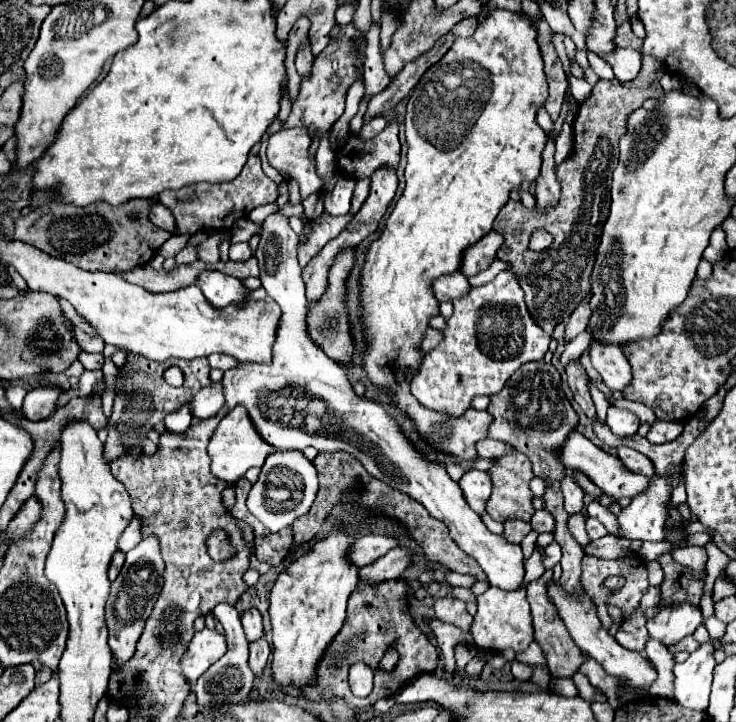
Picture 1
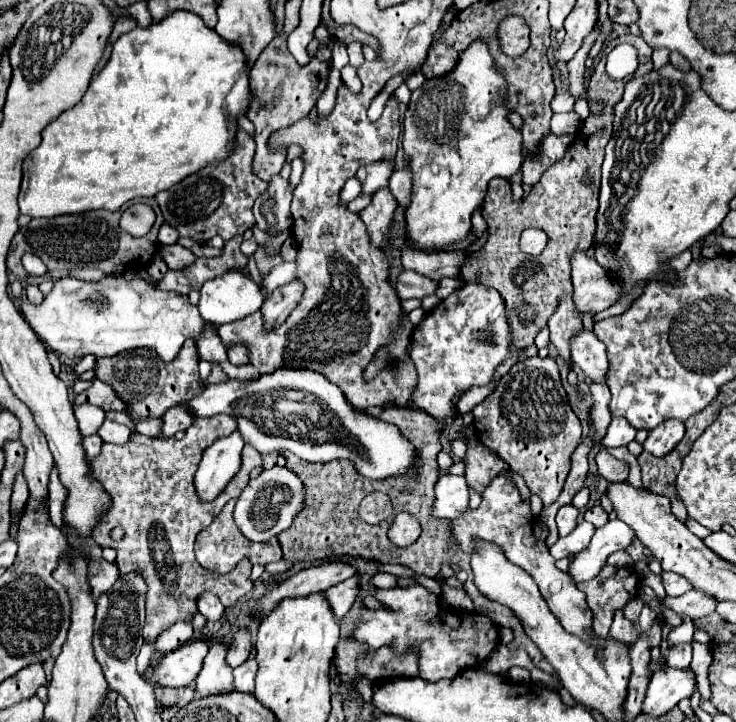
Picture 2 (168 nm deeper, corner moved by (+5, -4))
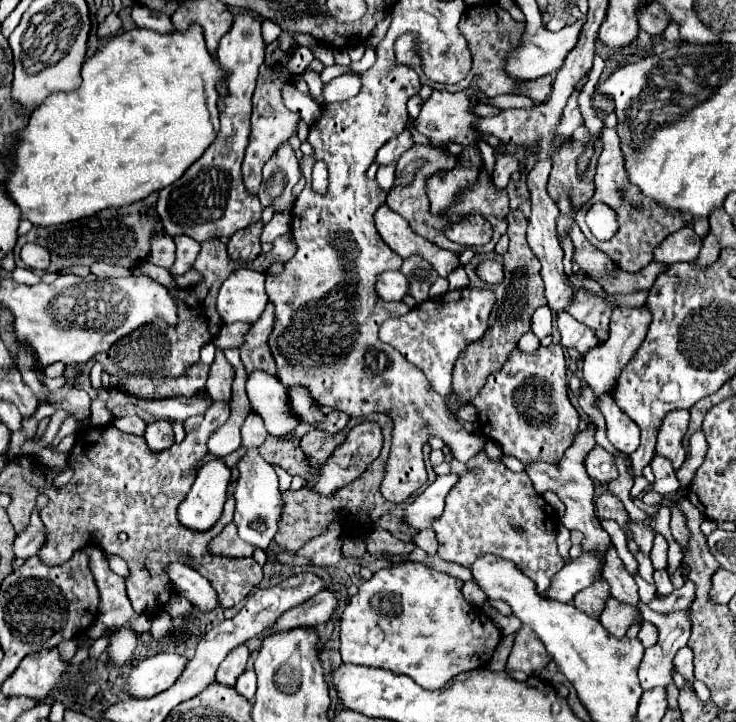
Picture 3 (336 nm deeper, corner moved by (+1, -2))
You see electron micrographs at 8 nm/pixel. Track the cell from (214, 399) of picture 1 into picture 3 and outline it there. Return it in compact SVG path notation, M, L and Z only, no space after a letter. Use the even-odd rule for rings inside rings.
M156 420L152 424L148 424L146 434L144 434L146 444L158 452L158 450L166 450L174 444L174 430L172 430L172 422L168 420Z

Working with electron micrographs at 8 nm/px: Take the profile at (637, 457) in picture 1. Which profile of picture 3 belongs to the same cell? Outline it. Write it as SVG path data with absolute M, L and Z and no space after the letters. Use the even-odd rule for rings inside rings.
M602 446L592 448L592 452L588 454L588 460L586 460L586 468L588 468L588 474L592 476L592 480L604 482L604 484L608 484L610 480L618 478L616 460Z

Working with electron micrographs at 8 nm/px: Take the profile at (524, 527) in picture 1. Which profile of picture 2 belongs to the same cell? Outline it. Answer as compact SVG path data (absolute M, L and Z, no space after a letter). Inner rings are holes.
M500 474L486 486L486 490L482 494L482 504L476 510L468 508L466 514L462 514L460 518L454 518L450 522L450 526L452 526L456 544L466 554L474 552L474 538L500 546L504 550L504 556L510 562L524 568L534 578L534 582L540 588L542 598L546 600L550 610L560 618L562 626L572 634L584 636L586 634L584 630L592 626L592 612L588 610L584 594L580 594L580 590L572 582L572 578L566 572L556 568L554 558L548 552L548 546L542 540L534 538L534 528L532 528L534 522L536 522L536 518L530 510L530 504L520 496L520 490L516 488L514 480ZM532 542L534 542L534 546L532 546Z

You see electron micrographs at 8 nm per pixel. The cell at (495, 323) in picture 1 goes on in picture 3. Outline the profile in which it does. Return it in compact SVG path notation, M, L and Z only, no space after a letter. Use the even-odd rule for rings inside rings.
M488 288L452 290L438 298L430 298L424 304L418 304L400 318L386 320L380 328L380 340L392 344L404 358L416 364L440 396L448 396L452 392L454 364L472 342L478 342L486 334L488 316L494 304L496 296Z

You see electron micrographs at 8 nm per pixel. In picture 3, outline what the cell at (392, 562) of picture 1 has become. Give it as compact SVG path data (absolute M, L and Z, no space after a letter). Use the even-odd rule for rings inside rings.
M322 590L316 596L312 596L310 600L306 600L304 604L284 612L284 616L280 616L280 620L276 620L276 624L272 626L272 630L288 630L288 628L296 628L296 626L320 626L326 624L334 610L338 608L338 594L334 590Z

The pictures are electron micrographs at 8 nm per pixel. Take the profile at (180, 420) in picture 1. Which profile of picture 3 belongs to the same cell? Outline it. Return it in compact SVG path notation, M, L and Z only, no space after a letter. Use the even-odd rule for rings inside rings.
M136 414L116 418L114 426L118 426L122 432L130 432L130 434L138 434L138 436L144 436L144 432L146 432L146 422Z

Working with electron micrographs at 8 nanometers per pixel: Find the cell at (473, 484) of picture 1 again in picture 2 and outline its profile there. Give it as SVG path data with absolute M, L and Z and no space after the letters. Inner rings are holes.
M442 474L436 482L436 500L432 504L434 518L458 518L468 508L468 484L464 476Z

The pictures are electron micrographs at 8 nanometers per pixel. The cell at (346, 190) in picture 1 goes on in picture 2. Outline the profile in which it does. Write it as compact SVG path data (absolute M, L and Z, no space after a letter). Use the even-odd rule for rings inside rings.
M352 176L348 182L346 182L346 186L344 186L344 190L342 190L342 202L350 202L350 200L354 200L358 194L362 192L362 186L360 186L360 180L356 178L356 176Z

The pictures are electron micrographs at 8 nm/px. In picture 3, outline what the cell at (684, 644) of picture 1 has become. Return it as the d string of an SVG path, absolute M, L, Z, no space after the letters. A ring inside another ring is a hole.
M688 580L684 582L682 588L674 590L670 596L664 598L652 598L648 602L648 608L660 614L668 614L668 612L680 612L680 610L688 610L690 604L694 602L694 584L688 584Z

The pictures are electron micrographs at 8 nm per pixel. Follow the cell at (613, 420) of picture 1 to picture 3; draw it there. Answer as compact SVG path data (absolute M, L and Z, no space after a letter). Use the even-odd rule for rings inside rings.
M612 396L600 398L600 412L606 418L608 440L626 454L636 452L640 446L640 428L636 428L636 424L632 424L632 420L628 420L628 416L624 416L624 412L612 404Z

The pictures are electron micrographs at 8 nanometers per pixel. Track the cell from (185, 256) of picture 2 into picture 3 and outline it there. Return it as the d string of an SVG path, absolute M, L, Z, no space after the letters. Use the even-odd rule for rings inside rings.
M166 232L158 234L152 238L152 248L150 248L150 256L148 260L156 266L162 268L170 268L176 260L176 248L174 248L174 240L172 236L168 236Z

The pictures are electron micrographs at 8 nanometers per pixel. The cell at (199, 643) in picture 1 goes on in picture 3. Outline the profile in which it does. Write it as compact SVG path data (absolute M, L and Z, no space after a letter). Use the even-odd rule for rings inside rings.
M156 654L152 658L142 660L128 678L126 690L134 698L152 698L164 690L168 690L184 672L188 658L180 654Z

